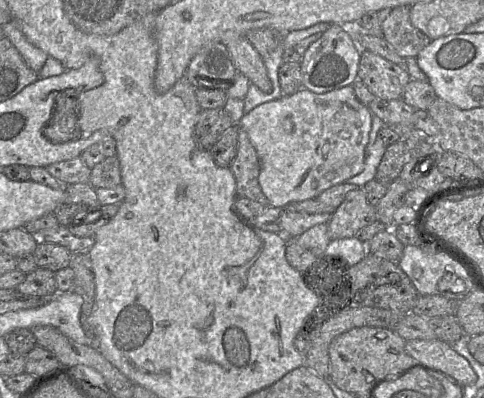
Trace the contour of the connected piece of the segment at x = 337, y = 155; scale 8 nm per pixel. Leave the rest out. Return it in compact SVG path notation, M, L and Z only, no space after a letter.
M352 85L317 94L306 88L292 95L262 103L244 114L239 123L256 149L261 190L273 207L318 197L326 189L345 183L364 169L364 149L371 130L372 113L357 99Z

